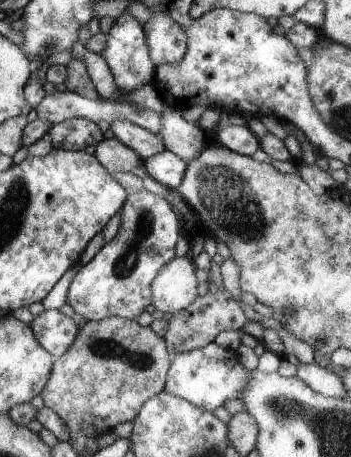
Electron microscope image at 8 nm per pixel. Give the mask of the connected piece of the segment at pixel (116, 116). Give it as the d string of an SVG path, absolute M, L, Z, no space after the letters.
M55 92L51 95L45 95L42 102L34 109L37 112L40 120L48 120L51 124L60 124L64 120L71 120L74 118L82 118L90 120L98 124L100 121L104 121L109 125L116 120L129 120L132 124L136 124L138 127L145 128L145 130L152 131L153 134L160 133L160 114L148 108L139 108L136 104L130 104L130 102L116 102L116 100L89 100L80 94L74 92Z

